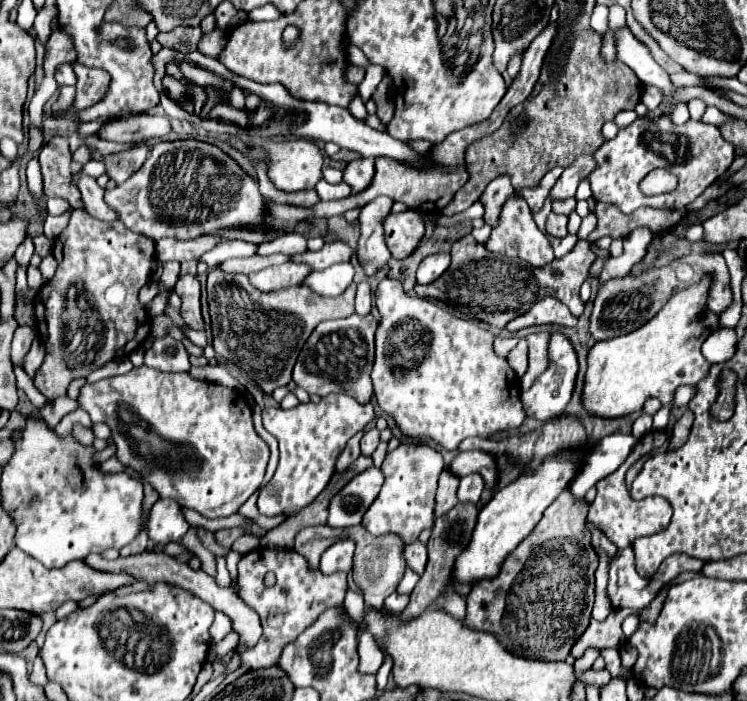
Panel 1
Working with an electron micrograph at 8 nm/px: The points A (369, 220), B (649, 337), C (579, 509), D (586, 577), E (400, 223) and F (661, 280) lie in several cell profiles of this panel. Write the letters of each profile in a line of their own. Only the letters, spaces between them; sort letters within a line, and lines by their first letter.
A
B
C D
E
F

